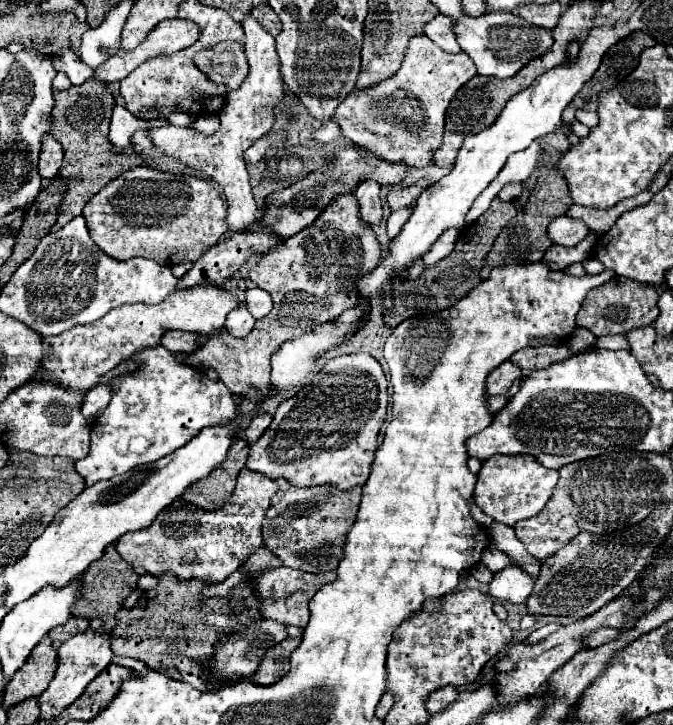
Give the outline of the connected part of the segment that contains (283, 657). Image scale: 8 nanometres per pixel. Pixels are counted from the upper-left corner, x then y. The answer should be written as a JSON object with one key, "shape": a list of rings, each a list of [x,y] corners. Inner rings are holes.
{"shape":[[[290,637],[284,639],[282,643],[274,645],[262,659],[256,675],[254,675],[254,683],[260,685],[272,685],[276,683],[280,677],[284,677],[290,669],[290,653],[300,645],[298,637]]]}

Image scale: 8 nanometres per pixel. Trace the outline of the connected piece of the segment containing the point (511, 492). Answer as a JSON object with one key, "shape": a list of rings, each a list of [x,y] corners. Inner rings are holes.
{"shape":[[[494,455],[482,463],[476,481],[476,505],[504,525],[514,525],[516,521],[528,519],[544,509],[554,487],[558,483],[558,471],[546,469],[532,455]]]}

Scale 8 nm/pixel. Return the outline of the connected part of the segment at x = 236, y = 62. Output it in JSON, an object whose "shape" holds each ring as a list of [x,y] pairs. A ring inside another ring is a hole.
{"shape":[[[224,41],[224,43],[218,43],[214,49],[200,51],[194,57],[194,63],[212,81],[228,85],[230,91],[240,87],[240,83],[244,81],[249,71],[242,45],[232,41]]]}

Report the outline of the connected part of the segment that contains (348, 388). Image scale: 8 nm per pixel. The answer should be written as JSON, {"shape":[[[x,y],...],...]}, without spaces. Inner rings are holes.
{"shape":[[[368,353],[334,357],[316,373],[312,383],[308,383],[294,397],[280,403],[266,433],[250,445],[246,467],[270,479],[286,479],[294,487],[336,485],[340,489],[352,489],[356,485],[364,485],[378,447],[378,433],[386,419],[386,405],[386,377],[374,357]]]}

